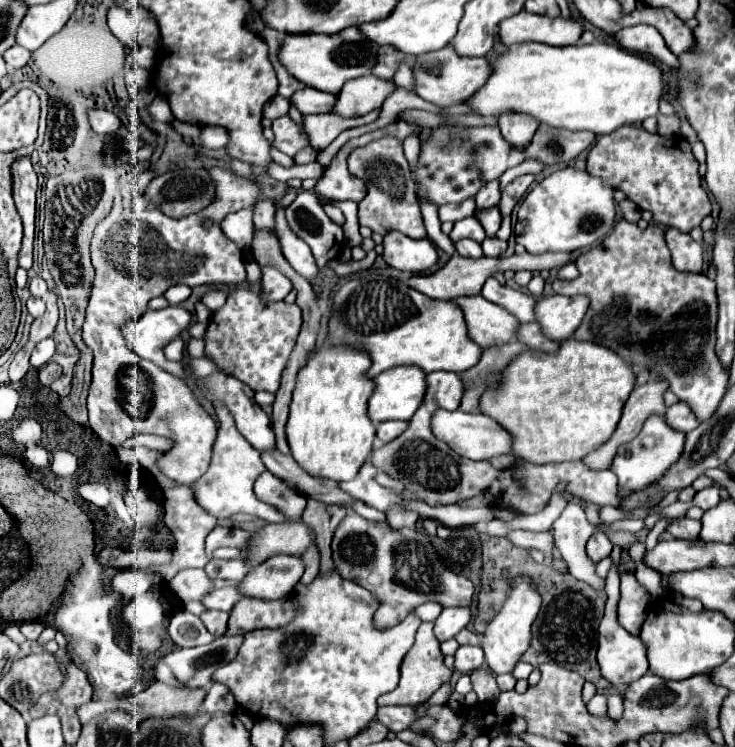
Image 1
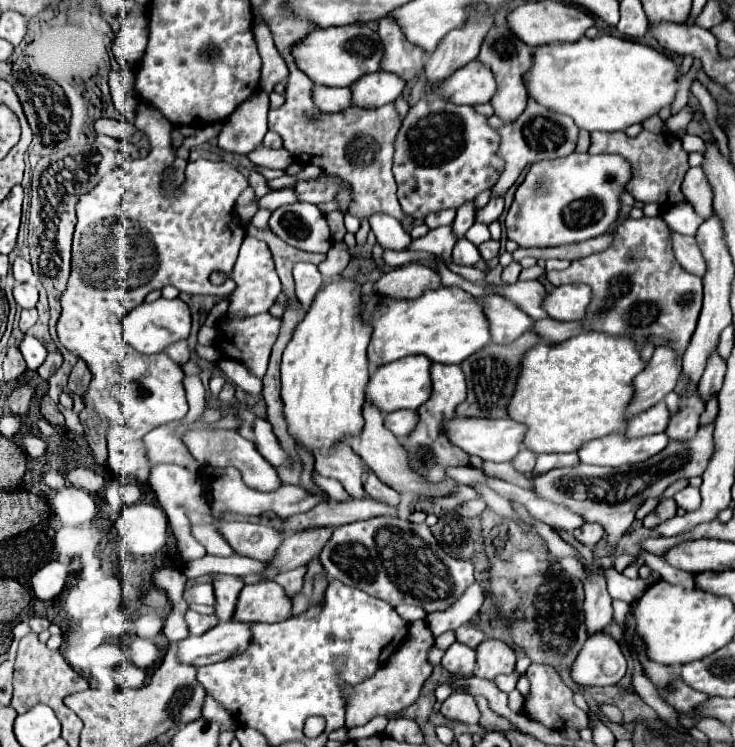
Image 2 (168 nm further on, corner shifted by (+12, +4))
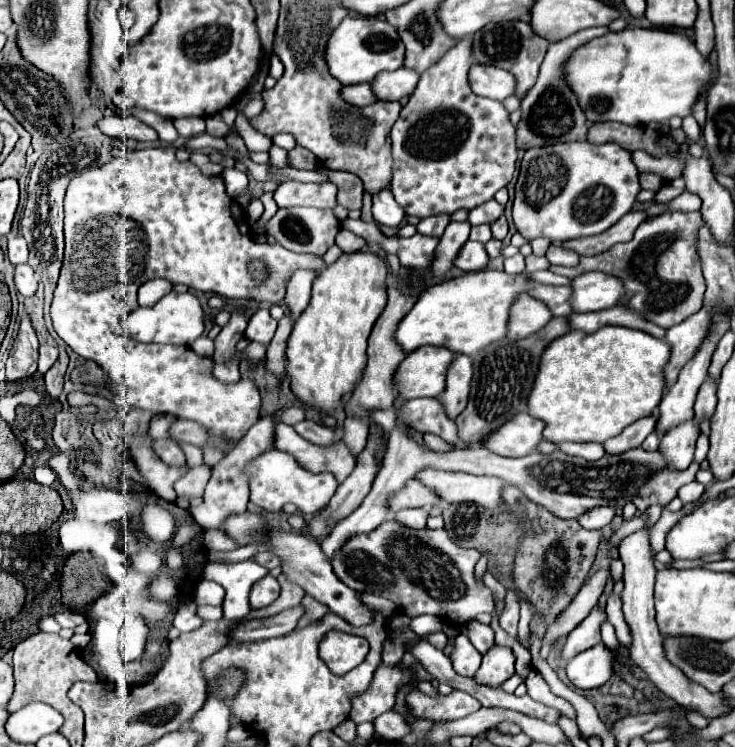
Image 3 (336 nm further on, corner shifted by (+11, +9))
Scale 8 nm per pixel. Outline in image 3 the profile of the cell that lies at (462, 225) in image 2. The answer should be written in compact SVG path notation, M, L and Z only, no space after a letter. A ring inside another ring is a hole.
M465 220L465 222L449 222L447 230L443 232L441 236L441 242L437 246L437 254L435 254L435 260L431 264L431 270L433 274L437 276L443 276L451 266L453 266L453 258L457 256L459 248L467 242L469 238L469 230L471 230L471 224Z

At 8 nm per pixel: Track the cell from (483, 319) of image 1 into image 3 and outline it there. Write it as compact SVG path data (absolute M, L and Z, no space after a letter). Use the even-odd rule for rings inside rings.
M529 294L517 296L513 308L509 310L509 340L521 340L537 330L541 330L551 320L551 312L539 300L533 300Z

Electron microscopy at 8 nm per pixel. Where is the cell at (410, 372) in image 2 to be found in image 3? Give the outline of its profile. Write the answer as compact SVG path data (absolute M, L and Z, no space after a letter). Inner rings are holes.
M425 346L405 356L393 374L393 394L403 400L437 398L445 390L445 372L453 352L447 348Z

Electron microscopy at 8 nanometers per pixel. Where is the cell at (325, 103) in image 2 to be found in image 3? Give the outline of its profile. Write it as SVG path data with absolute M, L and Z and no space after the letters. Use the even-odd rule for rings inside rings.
M351 84L351 86L343 86L341 88L341 96L347 104L351 106L367 106L377 102L377 98L371 92L371 84Z

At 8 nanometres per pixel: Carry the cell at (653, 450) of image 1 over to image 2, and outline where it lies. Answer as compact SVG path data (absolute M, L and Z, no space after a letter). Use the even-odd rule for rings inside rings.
M612 433L602 439L586 441L576 453L580 463L586 465L608 465L620 467L636 461L646 461L648 457L660 453L668 445L668 437L664 433L646 435L640 439L626 439L624 433Z

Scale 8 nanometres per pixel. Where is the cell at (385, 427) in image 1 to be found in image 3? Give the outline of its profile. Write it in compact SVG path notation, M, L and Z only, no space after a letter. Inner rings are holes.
M437 398L407 400L405 408L401 408L401 420L405 420L407 426L411 426L423 434L431 432L431 434L441 436L449 444L455 444L457 448L465 448L465 444L461 444L461 440L457 440L455 422L445 416Z

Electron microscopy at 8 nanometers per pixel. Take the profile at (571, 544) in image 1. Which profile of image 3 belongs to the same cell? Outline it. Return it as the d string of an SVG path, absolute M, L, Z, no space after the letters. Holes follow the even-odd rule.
M597 604L597 608L593 608L593 612L589 612L589 616L573 632L569 632L567 644L563 648L563 658L571 660L575 654L599 644L601 642L601 624L605 620L607 620L605 610Z

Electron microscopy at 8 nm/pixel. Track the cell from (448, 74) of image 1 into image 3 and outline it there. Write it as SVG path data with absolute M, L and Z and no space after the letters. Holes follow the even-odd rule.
M473 64L469 70L469 86L473 94L501 102L513 94L515 80L507 70L501 70L497 66Z

